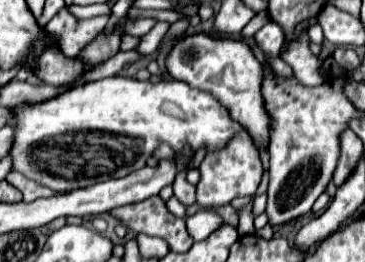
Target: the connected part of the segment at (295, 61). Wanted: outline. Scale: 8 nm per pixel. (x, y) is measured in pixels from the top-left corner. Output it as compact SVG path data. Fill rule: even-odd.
M303 33L299 37L299 41L289 45L289 49L283 53L283 61L291 65L295 77L301 79L301 83L305 83L305 85L319 85L325 81L317 57L309 51L307 33Z

